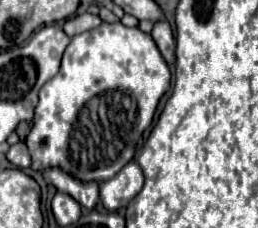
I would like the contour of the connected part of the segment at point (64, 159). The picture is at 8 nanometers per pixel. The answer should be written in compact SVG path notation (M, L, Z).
M121 22L101 24L71 38L61 70L39 90L39 104L35 108L33 128L25 140L31 154L33 170L61 168L79 182L95 182L113 178L135 156L139 134L153 122L161 96L169 90L171 72L153 38L139 28L127 28Z

